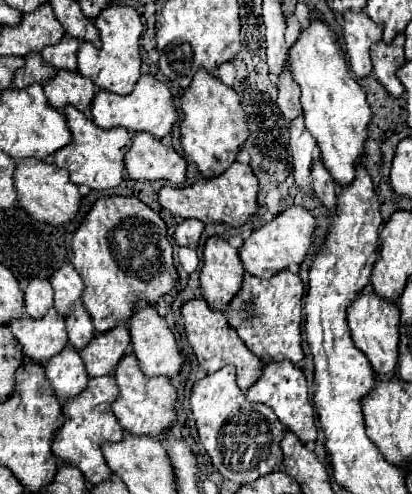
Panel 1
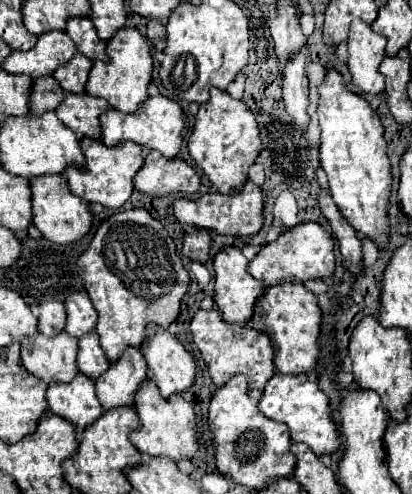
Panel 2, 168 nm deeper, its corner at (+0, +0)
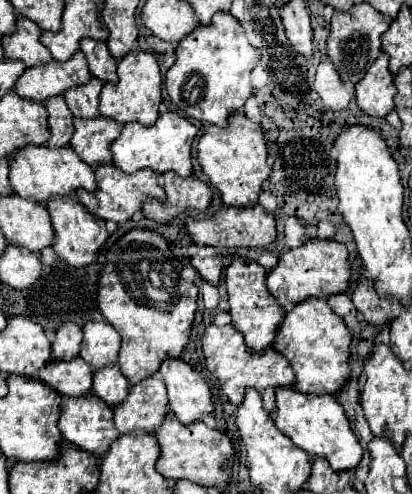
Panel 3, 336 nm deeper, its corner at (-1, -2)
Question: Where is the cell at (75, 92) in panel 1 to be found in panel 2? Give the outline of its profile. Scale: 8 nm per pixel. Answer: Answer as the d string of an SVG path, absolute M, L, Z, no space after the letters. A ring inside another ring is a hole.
M67 92L63 102L57 106L55 114L67 128L77 132L79 136L99 138L101 136L99 114L105 112L107 108L109 104L105 102L105 98L97 98L87 92L83 94Z

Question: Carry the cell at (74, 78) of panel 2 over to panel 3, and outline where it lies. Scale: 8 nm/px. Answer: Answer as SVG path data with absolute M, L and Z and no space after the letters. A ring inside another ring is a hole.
M90 80L90 84L82 86L82 88L70 88L70 92L66 92L64 100L72 112L74 118L98 118L98 96L102 90L102 82L100 80Z

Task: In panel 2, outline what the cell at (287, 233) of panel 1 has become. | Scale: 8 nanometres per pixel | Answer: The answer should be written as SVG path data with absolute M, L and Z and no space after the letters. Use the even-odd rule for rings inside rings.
M301 222L283 234L279 234L277 240L267 242L257 256L249 262L247 272L261 280L265 286L281 284L287 280L309 280L309 278L323 278L331 276L335 268L335 254L333 254L333 238L331 234L317 222Z

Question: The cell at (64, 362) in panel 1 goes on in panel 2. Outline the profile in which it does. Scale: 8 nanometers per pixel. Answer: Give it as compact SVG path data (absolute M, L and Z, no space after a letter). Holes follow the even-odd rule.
M77 372L69 384L49 382L45 396L51 412L63 416L79 428L93 424L103 412L95 396L93 380L81 372Z

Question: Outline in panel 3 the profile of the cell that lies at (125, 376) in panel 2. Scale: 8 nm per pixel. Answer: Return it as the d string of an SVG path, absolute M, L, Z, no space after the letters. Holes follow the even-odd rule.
M152 376L130 388L126 404L120 404L120 408L114 410L114 424L122 434L140 430L154 436L168 412L166 384L160 376Z

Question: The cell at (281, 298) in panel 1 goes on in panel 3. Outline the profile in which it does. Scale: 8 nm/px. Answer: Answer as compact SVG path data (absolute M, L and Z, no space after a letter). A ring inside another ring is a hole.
M306 300L296 304L280 324L274 350L290 362L296 374L296 386L304 394L338 394L338 390L352 378L350 374L350 342L352 332L344 320L332 312L326 300Z

